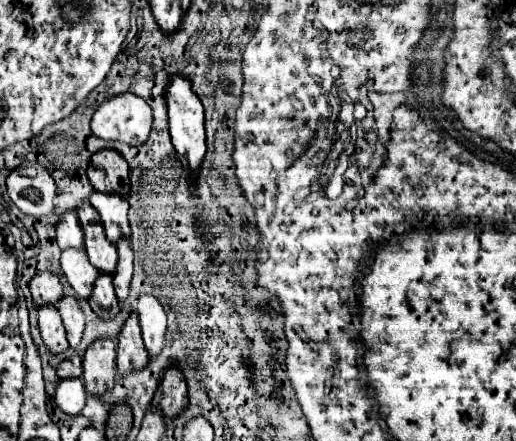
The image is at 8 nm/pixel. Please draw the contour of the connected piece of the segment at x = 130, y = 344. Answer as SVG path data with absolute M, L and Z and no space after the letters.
M132 311L118 335L116 367L120 373L130 373L136 369L144 369L144 365L148 365L148 361L150 361L150 357L142 343L138 315Z

